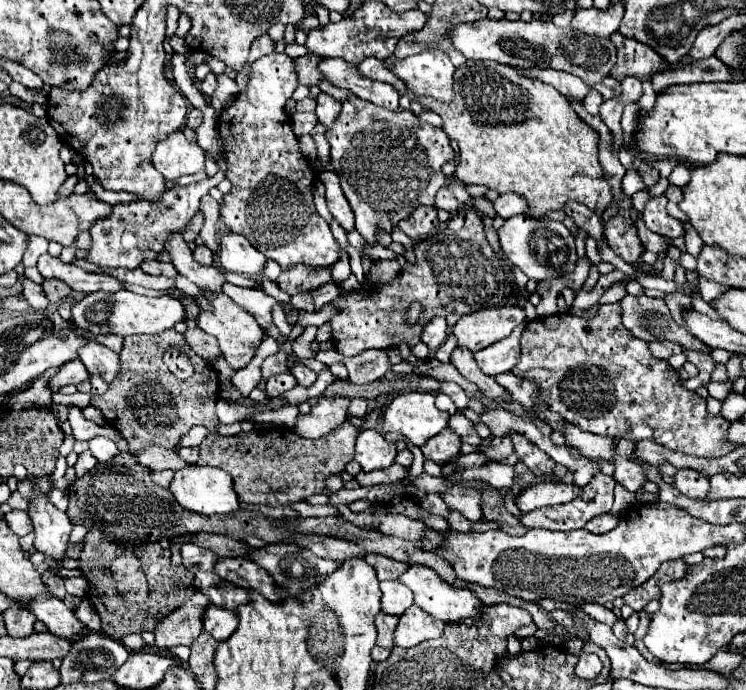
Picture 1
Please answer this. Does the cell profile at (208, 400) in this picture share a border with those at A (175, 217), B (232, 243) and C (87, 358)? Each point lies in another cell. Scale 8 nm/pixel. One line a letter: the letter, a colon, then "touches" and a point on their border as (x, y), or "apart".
A: apart
B: apart
C: touches (118, 370)

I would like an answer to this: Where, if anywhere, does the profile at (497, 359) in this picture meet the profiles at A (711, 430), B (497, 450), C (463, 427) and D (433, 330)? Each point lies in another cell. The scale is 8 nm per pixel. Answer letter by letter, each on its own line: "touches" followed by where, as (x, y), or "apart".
A: touches (519, 347)
B: apart
C: apart
D: apart

